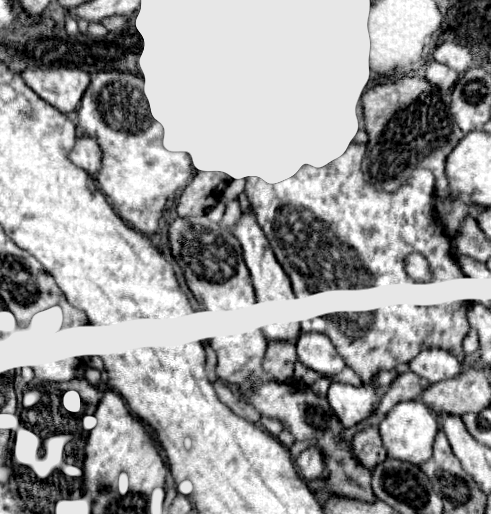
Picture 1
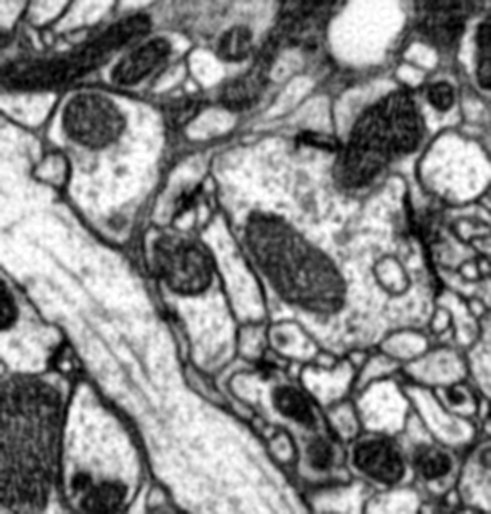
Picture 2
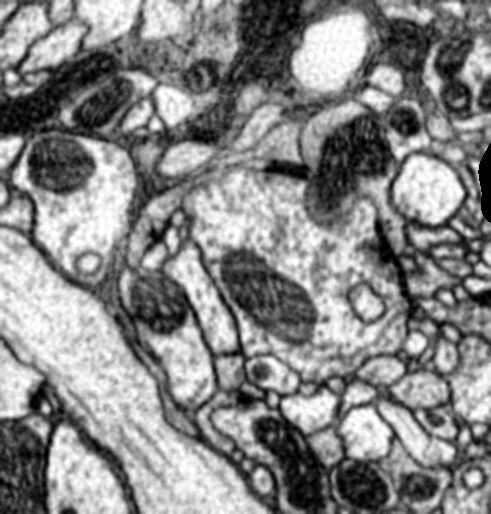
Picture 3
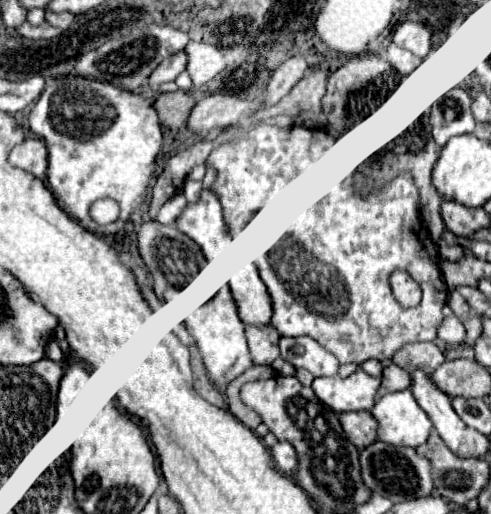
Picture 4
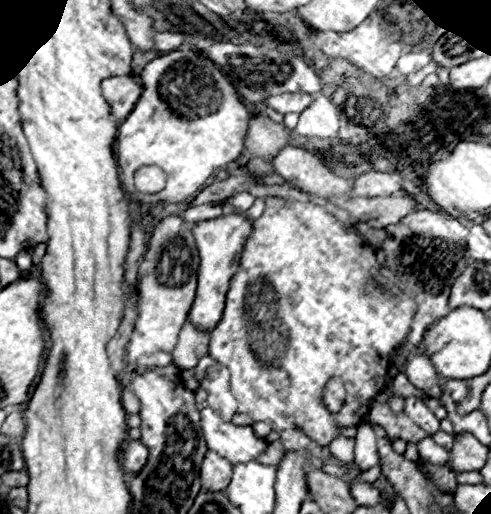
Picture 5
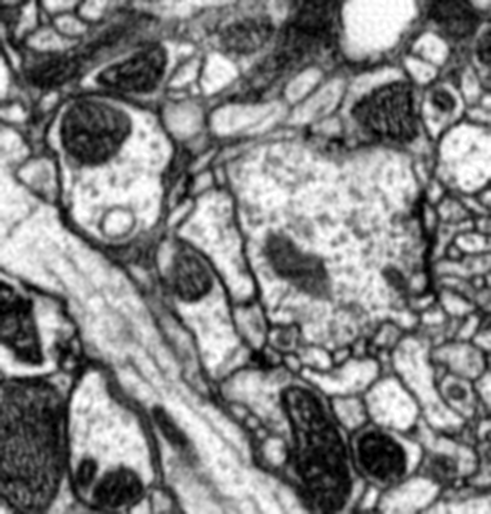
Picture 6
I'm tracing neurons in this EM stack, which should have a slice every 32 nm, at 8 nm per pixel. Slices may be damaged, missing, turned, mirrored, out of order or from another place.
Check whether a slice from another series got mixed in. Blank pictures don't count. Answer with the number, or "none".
none

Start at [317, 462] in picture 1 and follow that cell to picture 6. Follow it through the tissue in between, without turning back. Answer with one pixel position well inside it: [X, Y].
[274, 451]

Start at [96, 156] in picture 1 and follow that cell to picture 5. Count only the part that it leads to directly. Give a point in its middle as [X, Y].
[122, 93]

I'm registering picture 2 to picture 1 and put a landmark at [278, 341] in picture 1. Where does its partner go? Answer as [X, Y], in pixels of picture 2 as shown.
[248, 328]

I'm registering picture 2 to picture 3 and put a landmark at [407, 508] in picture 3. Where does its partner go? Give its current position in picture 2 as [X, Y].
[423, 483]

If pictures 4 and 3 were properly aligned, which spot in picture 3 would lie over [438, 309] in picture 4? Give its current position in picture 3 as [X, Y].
[401, 322]

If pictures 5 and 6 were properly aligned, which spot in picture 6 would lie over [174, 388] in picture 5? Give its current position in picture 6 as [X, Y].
[264, 372]

